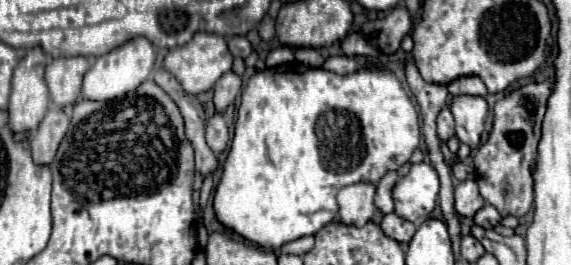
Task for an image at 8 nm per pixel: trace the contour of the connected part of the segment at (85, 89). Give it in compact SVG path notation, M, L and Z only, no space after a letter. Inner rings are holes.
M136 36L118 48L110 50L108 54L98 56L96 64L84 74L84 84L82 84L82 96L88 100L112 100L120 98L132 88L138 88L150 74L154 66L154 50L152 44L144 36Z

